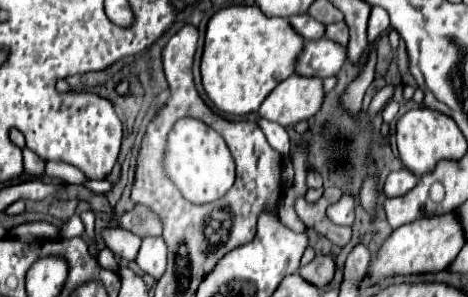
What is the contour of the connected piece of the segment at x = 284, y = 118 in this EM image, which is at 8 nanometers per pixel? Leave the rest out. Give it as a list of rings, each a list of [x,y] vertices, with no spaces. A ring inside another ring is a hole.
[[[291,75],[277,85],[275,91],[259,107],[259,115],[267,121],[275,121],[283,127],[295,125],[301,119],[313,117],[323,101],[321,79]]]

